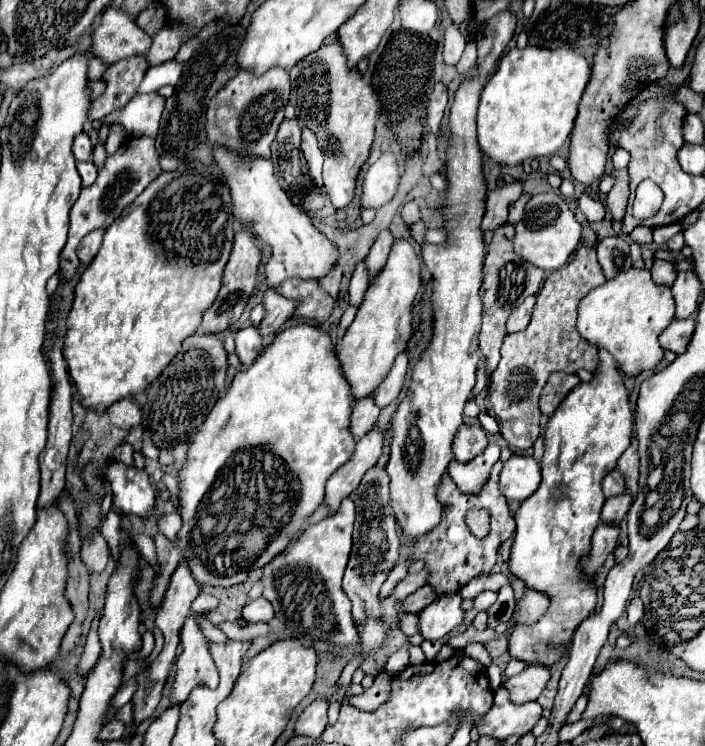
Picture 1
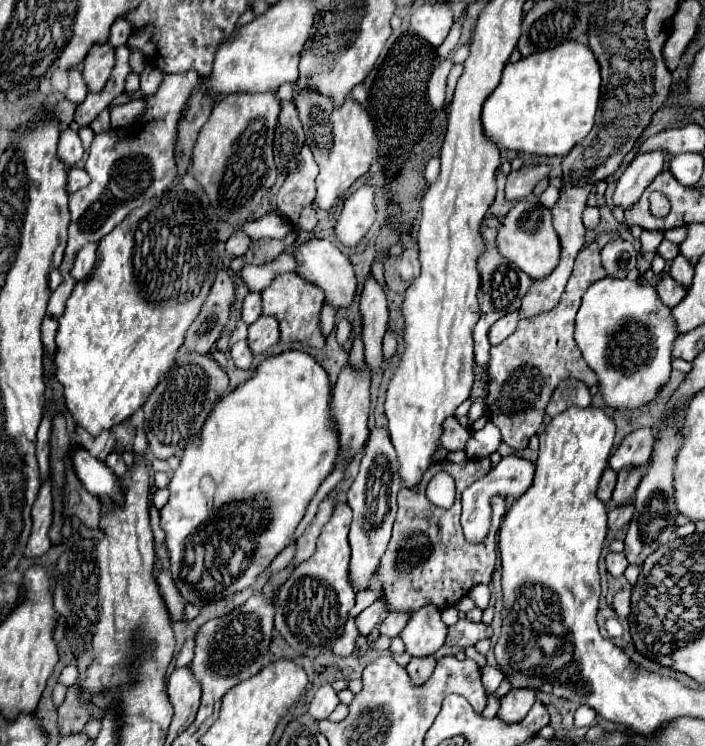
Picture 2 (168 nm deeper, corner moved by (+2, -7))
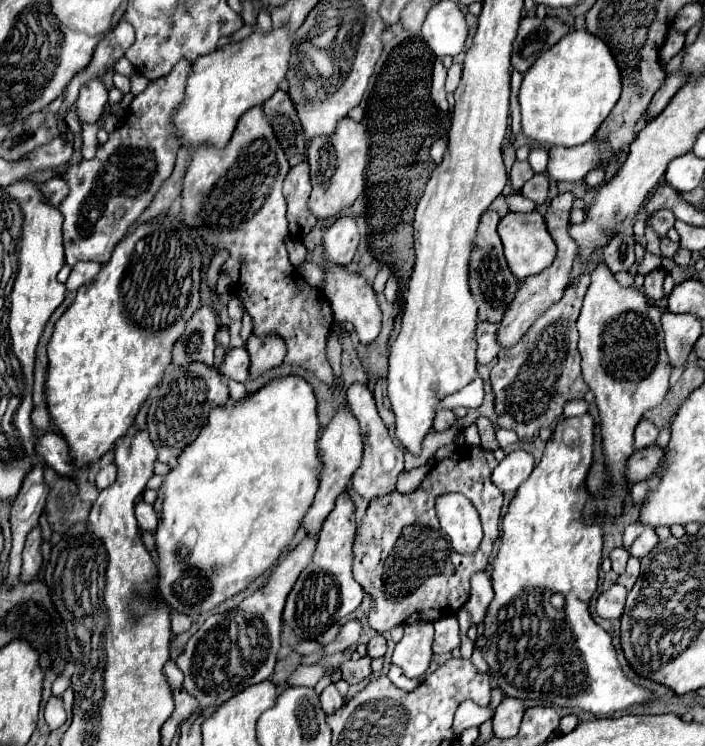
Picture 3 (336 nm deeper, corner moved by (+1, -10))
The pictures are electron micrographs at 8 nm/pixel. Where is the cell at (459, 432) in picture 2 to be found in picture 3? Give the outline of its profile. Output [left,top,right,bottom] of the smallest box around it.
[433,411,455,431]

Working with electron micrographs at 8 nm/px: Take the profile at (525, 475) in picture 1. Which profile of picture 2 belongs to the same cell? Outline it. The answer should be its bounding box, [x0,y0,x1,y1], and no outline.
[462,454,534,542]

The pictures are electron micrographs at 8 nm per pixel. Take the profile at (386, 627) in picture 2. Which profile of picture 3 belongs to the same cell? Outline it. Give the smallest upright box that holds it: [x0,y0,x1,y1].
[367,633,387,659]

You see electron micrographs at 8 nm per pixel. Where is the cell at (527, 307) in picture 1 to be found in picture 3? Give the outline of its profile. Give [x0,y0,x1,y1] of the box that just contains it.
[477,323,501,363]

